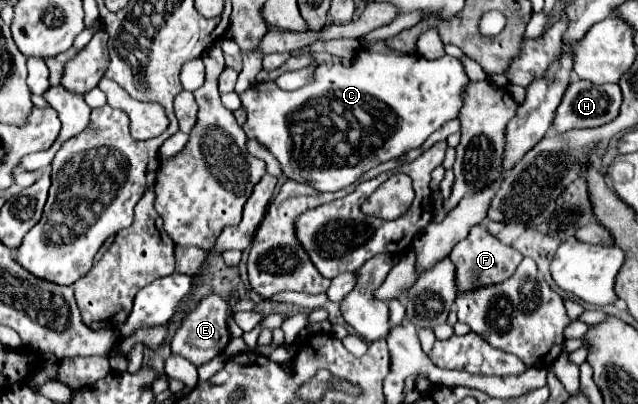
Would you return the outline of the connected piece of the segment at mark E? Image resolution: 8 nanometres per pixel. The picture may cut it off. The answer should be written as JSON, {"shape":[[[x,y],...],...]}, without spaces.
{"shape":[[[209,295],[203,301],[199,301],[191,313],[187,313],[181,327],[175,331],[175,337],[171,341],[171,351],[175,355],[189,359],[195,367],[201,367],[203,363],[221,355],[229,339],[231,335],[227,329],[227,303],[219,295]]]}

